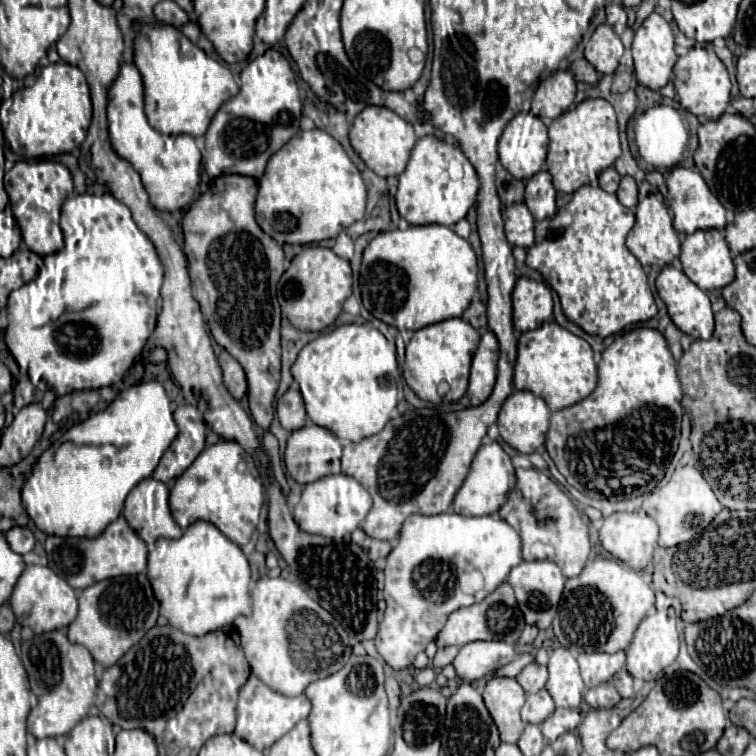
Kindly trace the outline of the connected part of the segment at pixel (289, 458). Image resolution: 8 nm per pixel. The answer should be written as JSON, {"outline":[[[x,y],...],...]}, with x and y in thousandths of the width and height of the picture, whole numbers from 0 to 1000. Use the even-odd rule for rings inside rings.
{"outline":[[[406,561],[390,571],[385,571],[377,593],[377,616],[388,635],[396,640],[417,638],[433,627],[448,627],[451,624],[451,585],[448,579],[435,571],[433,566]]]}

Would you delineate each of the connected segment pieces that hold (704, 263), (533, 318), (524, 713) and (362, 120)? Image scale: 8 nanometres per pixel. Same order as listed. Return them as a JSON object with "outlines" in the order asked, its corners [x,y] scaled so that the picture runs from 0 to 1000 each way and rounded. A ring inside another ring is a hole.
{"outlines":[[[[922,304],[901,317],[903,360],[927,384],[948,384],[970,373],[972,354],[954,304]]],[[[684,368],[679,381],[679,434],[694,439],[731,421],[730,385],[721,373]]],[[[713,913],[697,921],[689,937],[689,950],[692,955],[700,955],[700,958],[716,958],[731,939],[734,939],[734,931],[729,918],[724,913]]],[[[485,140],[478,151],[472,151],[467,169],[462,175],[462,185],[464,185],[467,198],[485,217],[485,222],[507,235],[528,233],[536,225],[544,196],[552,188],[546,177],[546,164],[541,164],[538,159],[525,153],[520,146],[507,143],[507,140]]]]}

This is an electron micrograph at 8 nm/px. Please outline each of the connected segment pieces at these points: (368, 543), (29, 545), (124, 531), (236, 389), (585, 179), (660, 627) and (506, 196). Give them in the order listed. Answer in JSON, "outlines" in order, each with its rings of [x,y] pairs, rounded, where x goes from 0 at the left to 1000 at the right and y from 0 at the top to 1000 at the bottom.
{"outlines":[[[[472,698],[472,701],[467,704],[467,717],[475,720],[475,722],[488,733],[491,741],[509,738],[509,735],[517,730],[517,720],[515,720],[515,717],[509,717],[509,714],[496,714],[496,712],[485,709],[478,698]]],[[[20,696],[20,698],[15,698],[15,704],[7,706],[7,712],[9,712],[15,728],[25,730],[28,735],[38,733],[44,728],[44,722],[46,722],[46,712],[44,712],[41,701],[36,701],[36,698]]],[[[163,683],[147,690],[128,712],[78,712],[65,709],[60,717],[65,751],[86,765],[99,780],[110,780],[131,767],[187,759],[194,754],[194,722]]],[[[298,463],[290,468],[290,481],[295,487],[295,505],[300,516],[308,526],[319,529],[327,521],[327,497],[321,492],[321,484]]],[[[798,130],[771,132],[758,146],[750,146],[734,156],[726,167],[724,225],[729,228],[734,251],[739,254],[761,254],[774,243],[790,246],[792,230],[800,222],[808,222],[819,206],[821,190],[813,146]]],[[[861,810],[848,820],[848,825],[840,833],[837,849],[829,857],[829,889],[845,899],[864,899],[869,889],[890,878],[896,865],[898,865],[898,839],[893,823],[882,812]]],[[[657,220],[657,254],[665,272],[676,272],[681,267],[692,267],[692,249],[694,243],[679,235],[668,222]]]]}

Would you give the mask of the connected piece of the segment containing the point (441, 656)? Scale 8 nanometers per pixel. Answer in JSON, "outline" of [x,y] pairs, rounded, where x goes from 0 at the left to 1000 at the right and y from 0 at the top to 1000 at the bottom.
{"outline":[[[594,854],[594,857],[586,857],[586,860],[578,860],[578,865],[575,865],[575,870],[573,870],[573,881],[575,881],[578,886],[583,886],[586,881],[597,878],[599,870],[602,870],[602,865],[604,865],[604,860],[607,860],[607,857],[602,857],[602,854]]]}

